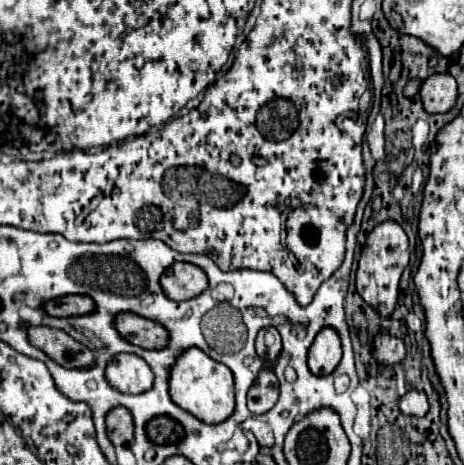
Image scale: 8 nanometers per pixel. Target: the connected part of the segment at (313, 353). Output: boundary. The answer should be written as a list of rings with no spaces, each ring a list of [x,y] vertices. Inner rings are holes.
[[[326,328],[318,334],[318,338],[312,342],[308,352],[308,368],[316,376],[328,376],[334,372],[342,358],[342,346],[338,334],[334,330]]]

